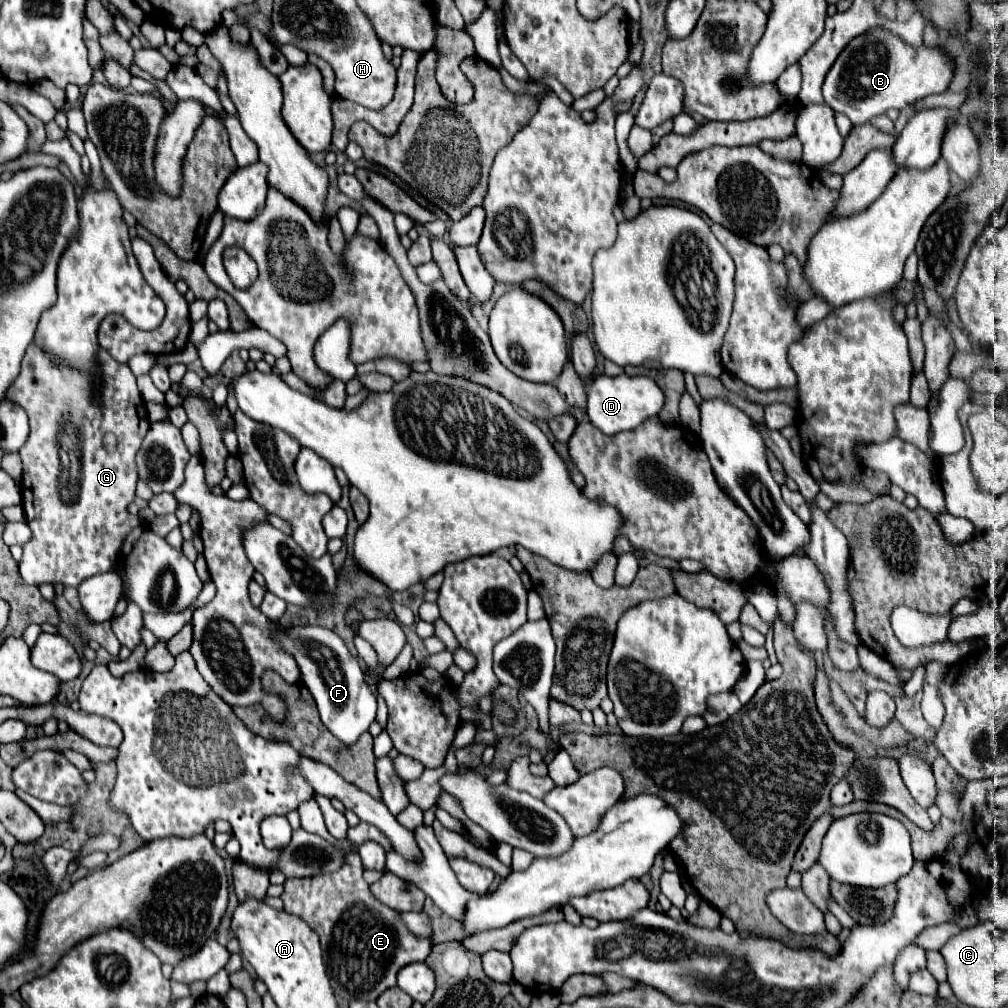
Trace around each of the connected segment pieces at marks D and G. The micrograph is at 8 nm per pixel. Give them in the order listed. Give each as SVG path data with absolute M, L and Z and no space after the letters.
M598 375L588 389L588 417L592 425L602 429L606 435L636 429L646 419L656 417L662 411L662 407L664 407L664 391L658 387L654 379L644 375L636 375L636 377Z
M32 343L22 359L18 379L14 379L6 391L6 399L20 405L30 419L30 435L20 449L23 466L22 507L34 535L32 541L24 545L20 575L30 585L62 583L78 587L84 579L110 571L116 563L116 555L120 555L124 539L138 525L138 517L130 515L126 507L136 497L138 475L134 455L148 433L150 419L130 367L118 363L104 351L100 351L100 363L104 385L100 399L92 401L88 393L88 375L54 363L54 357L46 357L42 349Z

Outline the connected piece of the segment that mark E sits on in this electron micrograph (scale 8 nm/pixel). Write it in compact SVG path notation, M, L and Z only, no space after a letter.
M350 853L344 855L342 867L334 873L286 879L282 893L284 911L302 917L318 933L324 963L330 965L332 959L330 985L336 995L348 1001L376 1001L384 989L396 985L400 967L412 961L424 961L432 949L430 919L424 913L398 913L380 903L370 893L366 881L362 889L362 869L360 855Z

